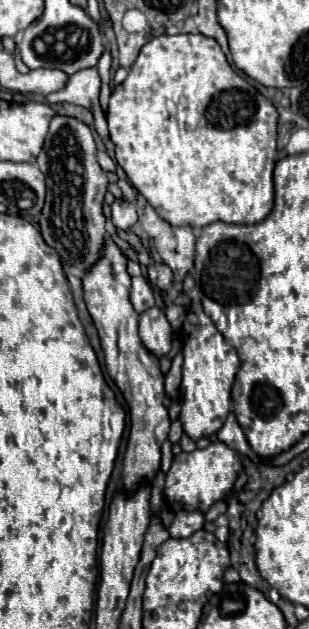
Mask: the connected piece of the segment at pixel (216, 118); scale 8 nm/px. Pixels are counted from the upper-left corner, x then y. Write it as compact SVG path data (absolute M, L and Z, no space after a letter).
M160 35L156 39L152 39L150 43L146 43L136 59L136 63L130 67L130 73L126 77L126 81L118 87L114 87L112 97L110 97L110 105L106 111L106 119L108 119L108 127L110 127L110 137L116 145L116 161L118 165L126 171L130 183L138 189L140 195L144 195L148 199L148 203L158 211L158 215L162 219L166 219L170 225L190 225L190 227L204 227L216 221L224 221L224 223L258 223L262 221L274 205L274 183L273 171L276 164L277 150L277 126L278 111L274 109L274 105L262 97L242 75L238 75L230 63L226 61L226 55L222 53L220 45L204 35Z

